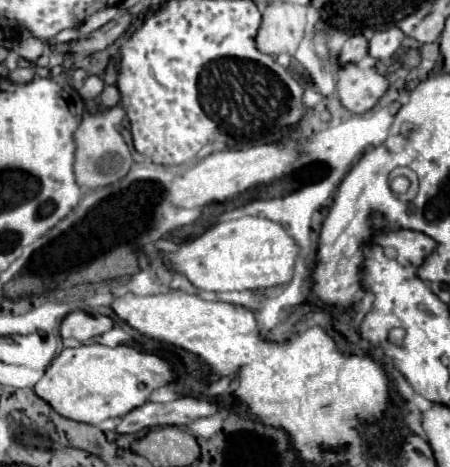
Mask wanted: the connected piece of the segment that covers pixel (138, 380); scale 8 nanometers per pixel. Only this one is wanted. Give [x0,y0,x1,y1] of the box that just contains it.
[34,343,174,425]

